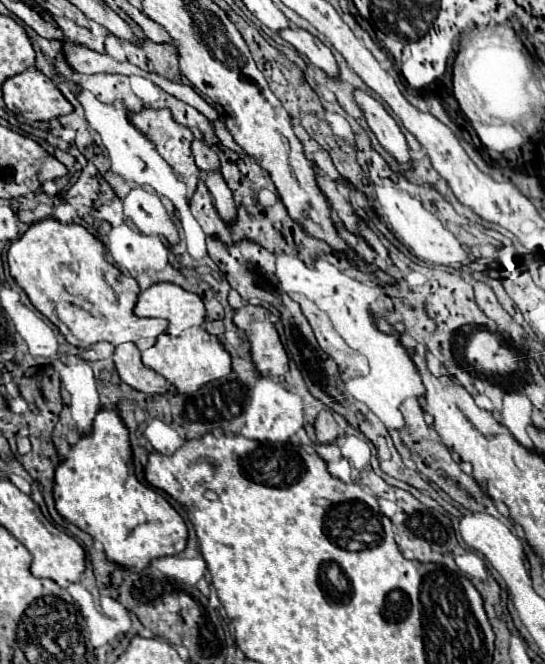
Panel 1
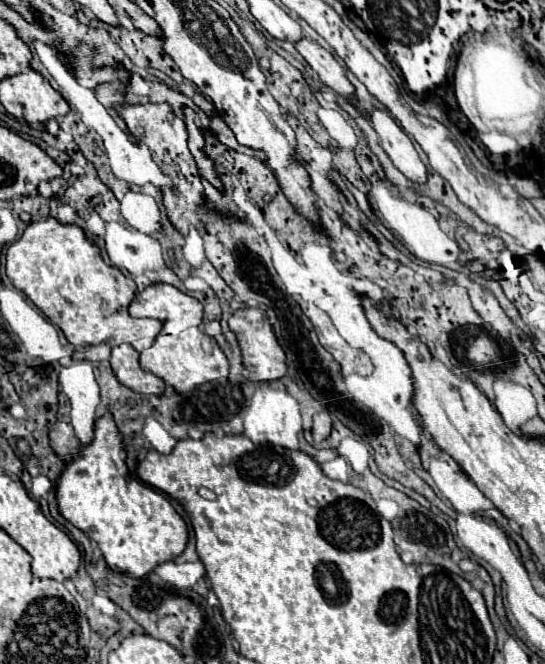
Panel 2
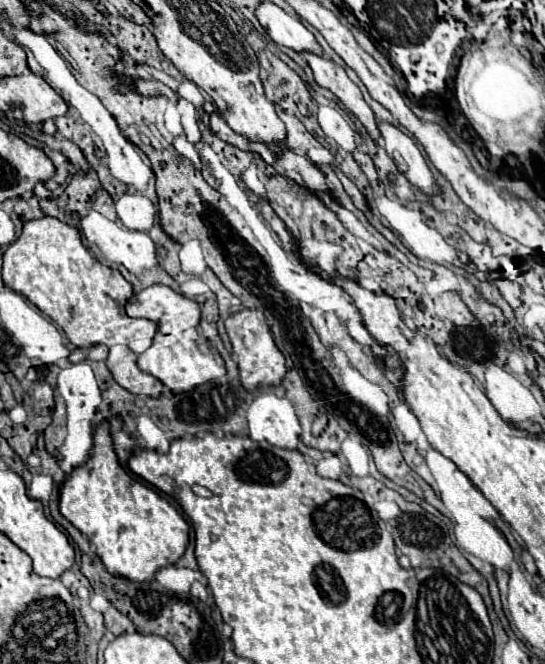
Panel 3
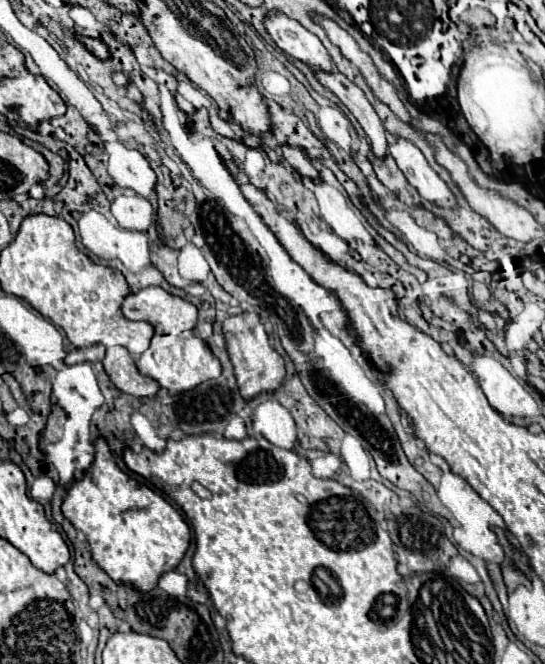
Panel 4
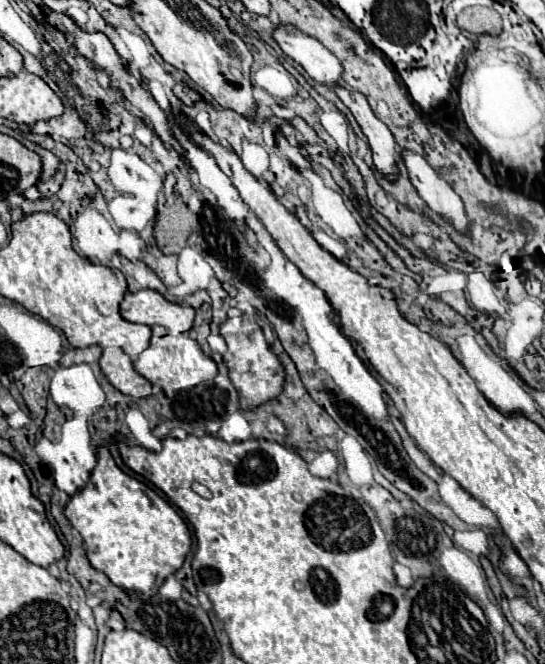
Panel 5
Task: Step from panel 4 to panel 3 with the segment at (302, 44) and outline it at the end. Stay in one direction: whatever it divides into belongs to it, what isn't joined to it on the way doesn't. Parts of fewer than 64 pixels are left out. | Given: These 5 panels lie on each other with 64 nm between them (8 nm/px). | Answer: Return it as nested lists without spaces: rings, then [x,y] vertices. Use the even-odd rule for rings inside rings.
[[[266,2],[260,4],[260,8],[256,10],[256,18],[278,46],[286,46],[298,54],[308,52],[308,54],[324,56],[314,34],[306,30],[298,18],[288,16],[276,4],[266,4]]]

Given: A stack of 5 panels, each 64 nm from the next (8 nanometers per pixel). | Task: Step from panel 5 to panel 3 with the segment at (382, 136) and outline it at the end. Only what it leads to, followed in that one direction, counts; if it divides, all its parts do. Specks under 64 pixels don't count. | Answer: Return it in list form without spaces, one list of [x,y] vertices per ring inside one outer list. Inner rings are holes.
[[[306,56],[306,60],[308,60],[308,64],[314,72],[314,80],[322,88],[332,90],[340,98],[344,108],[350,110],[362,122],[362,126],[368,130],[368,134],[378,142],[380,140],[380,130],[378,130],[376,116],[374,116],[372,108],[364,102],[360,88],[346,76],[344,68],[340,68],[338,64],[334,64],[326,56],[322,60],[318,60],[318,56]]]

